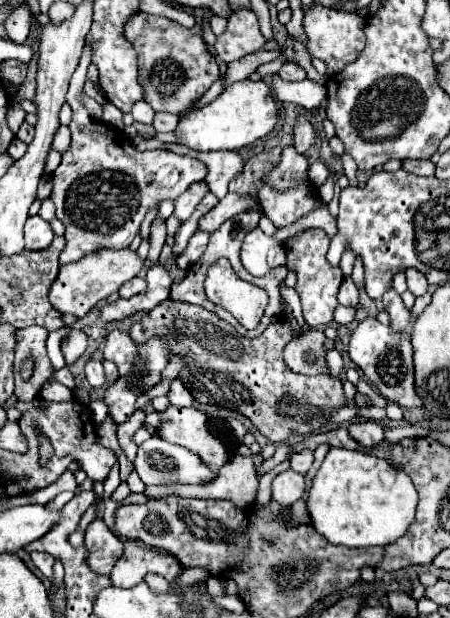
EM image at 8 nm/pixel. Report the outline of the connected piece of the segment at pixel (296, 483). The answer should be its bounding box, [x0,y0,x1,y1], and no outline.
[273,469,305,505]

